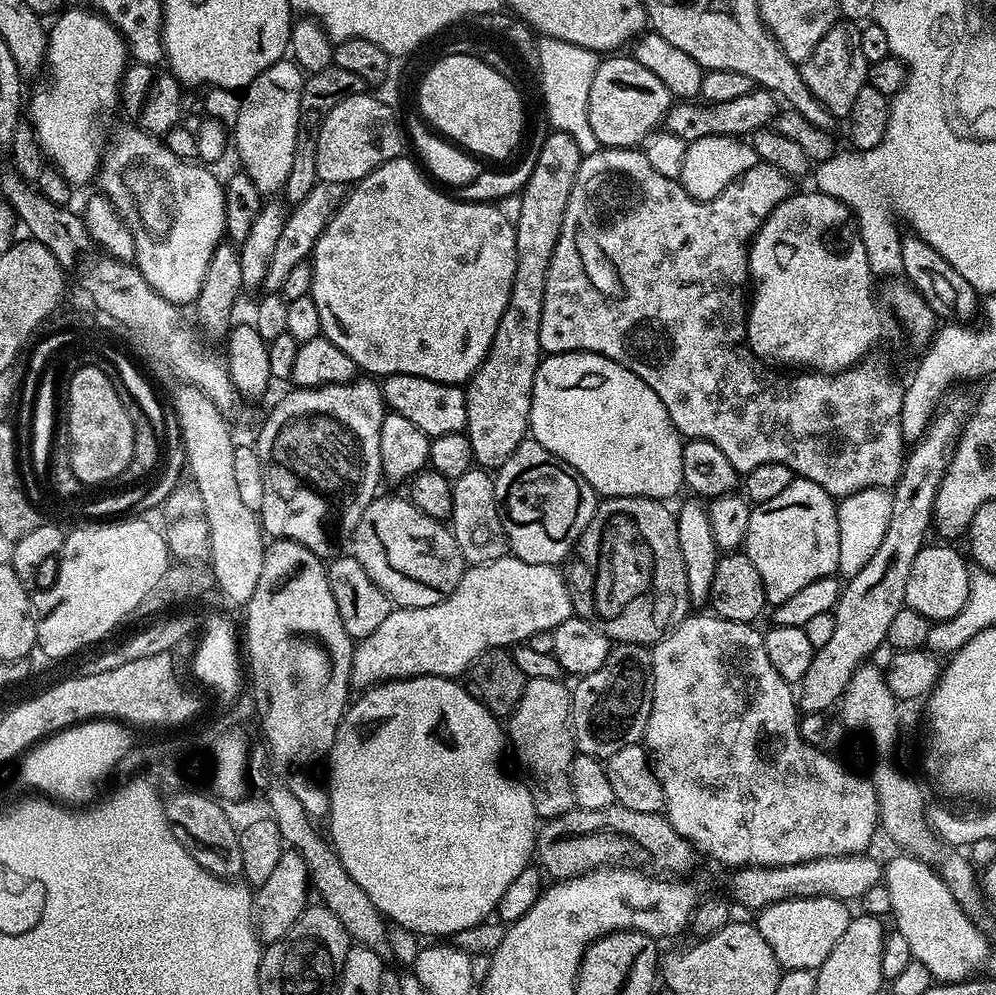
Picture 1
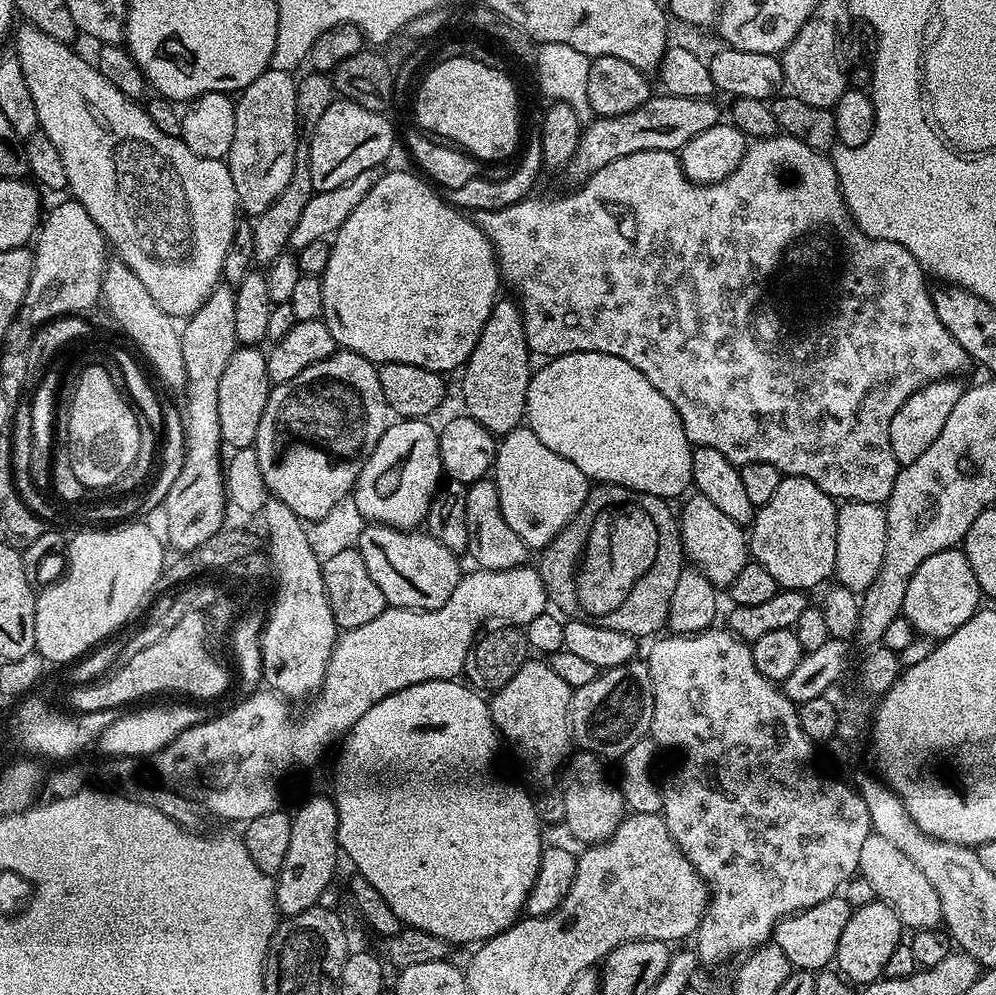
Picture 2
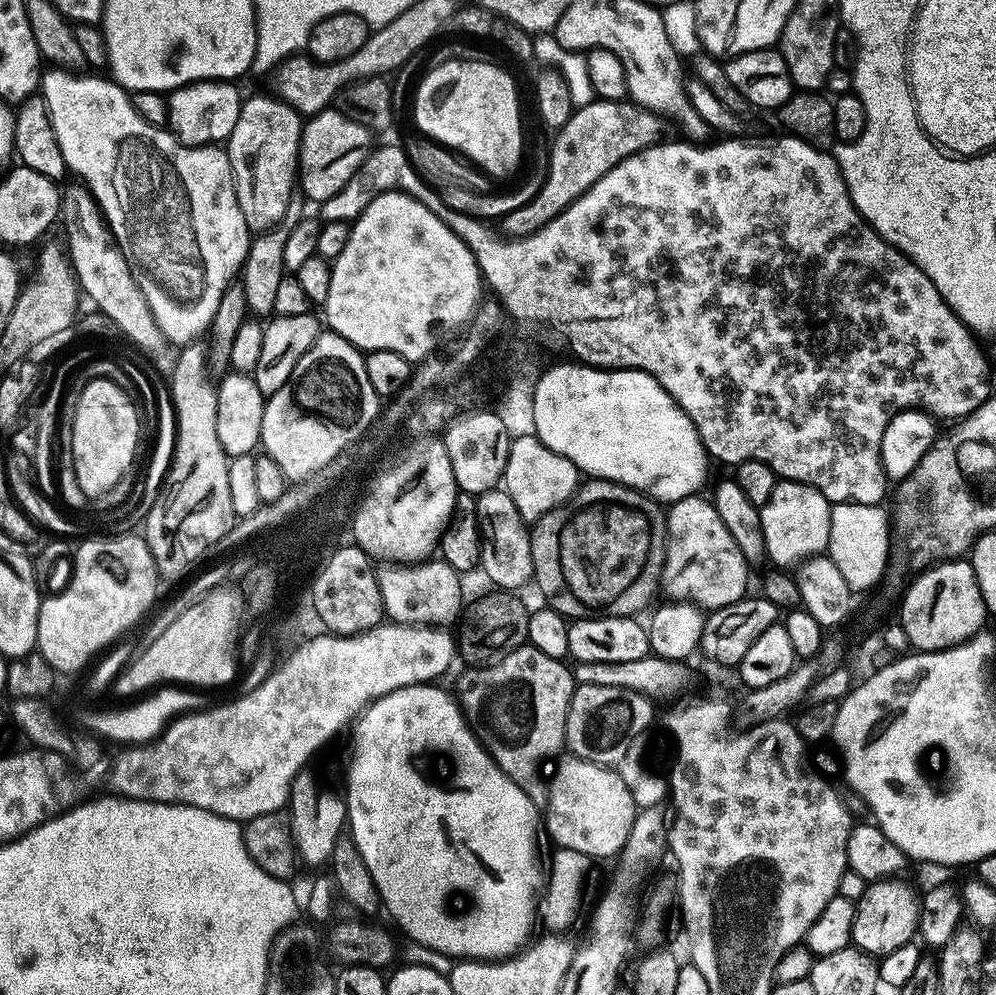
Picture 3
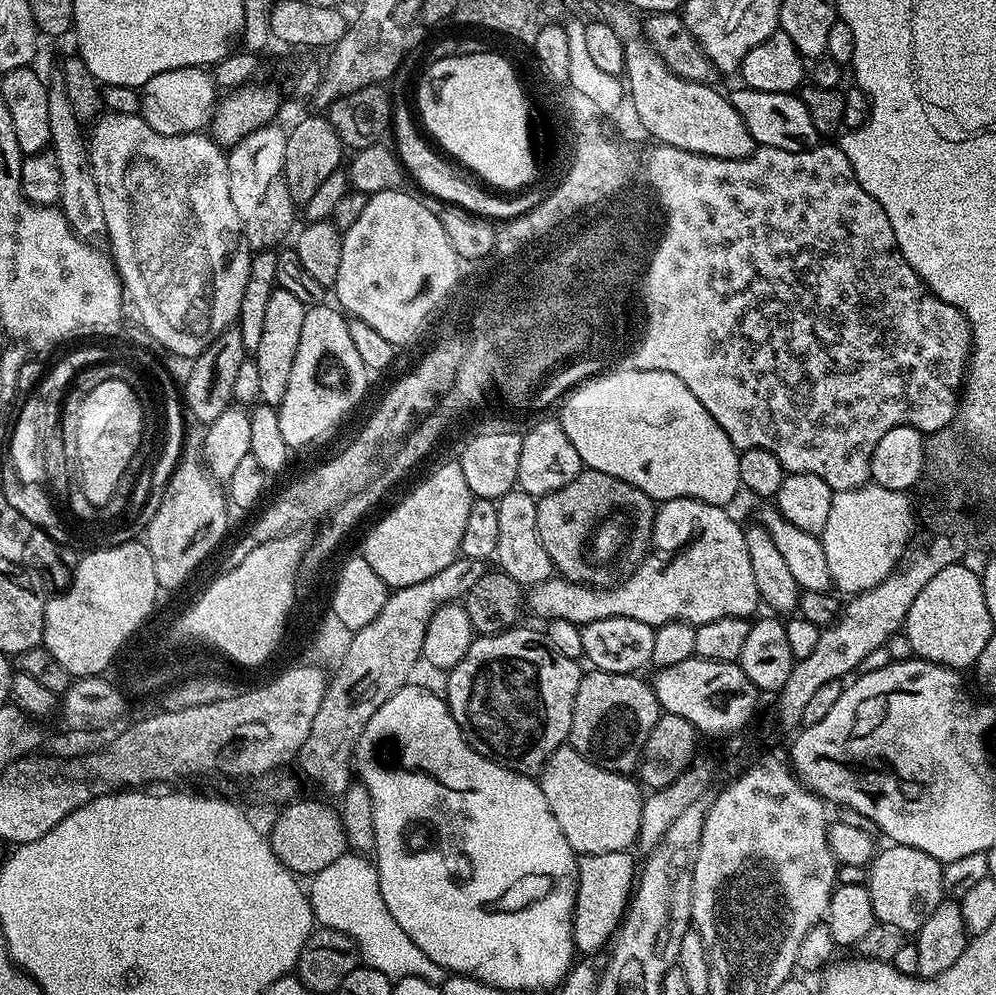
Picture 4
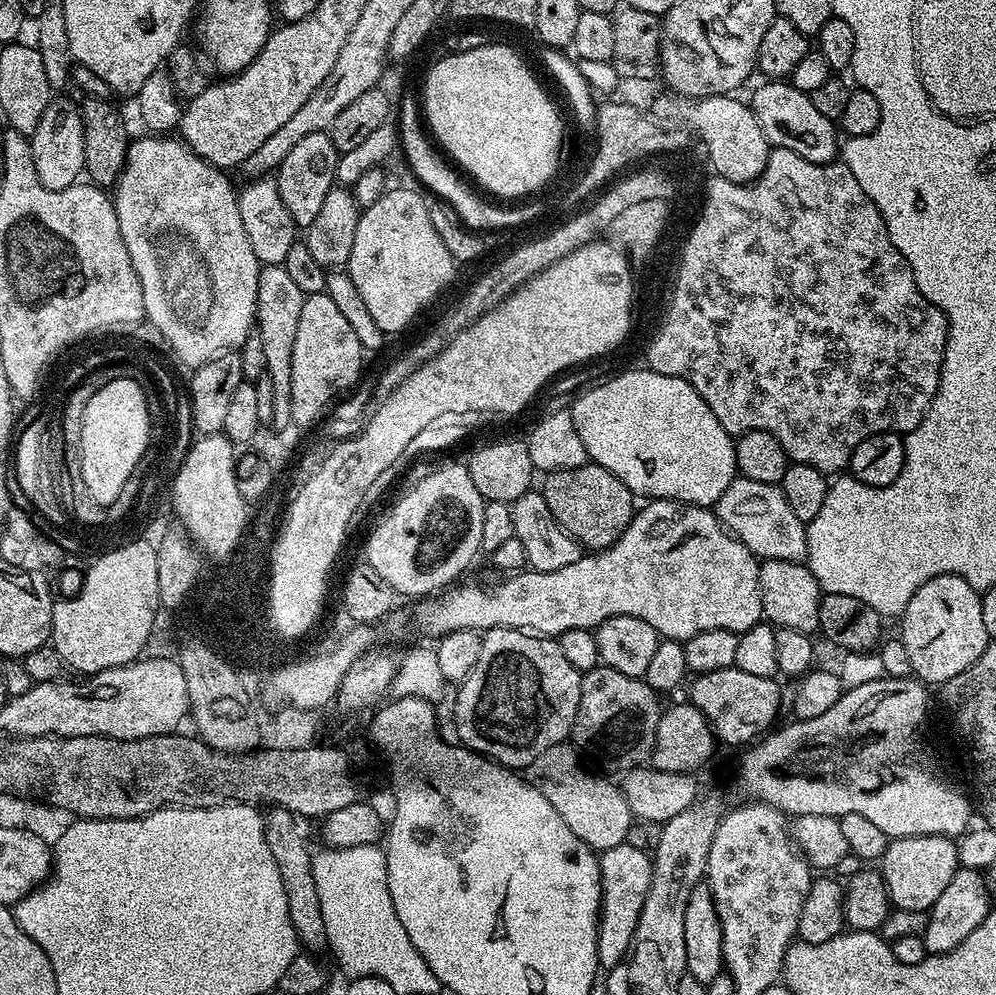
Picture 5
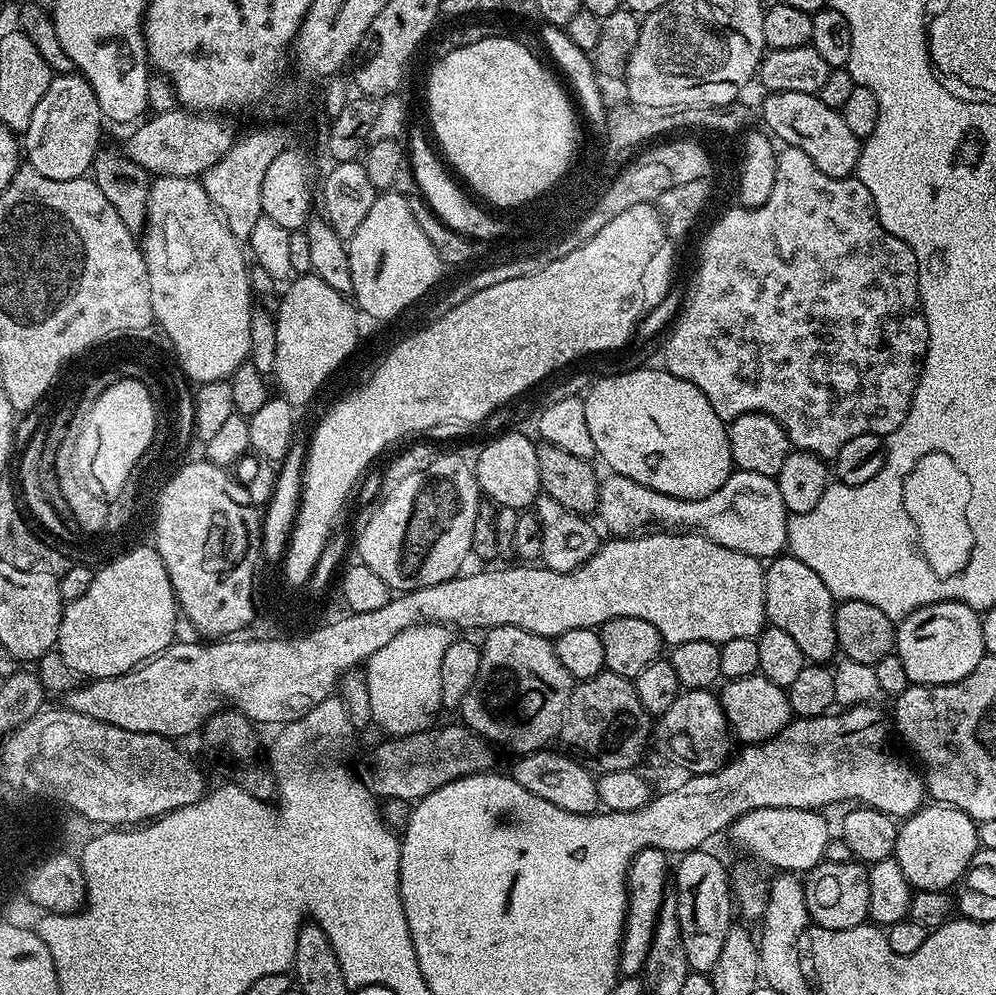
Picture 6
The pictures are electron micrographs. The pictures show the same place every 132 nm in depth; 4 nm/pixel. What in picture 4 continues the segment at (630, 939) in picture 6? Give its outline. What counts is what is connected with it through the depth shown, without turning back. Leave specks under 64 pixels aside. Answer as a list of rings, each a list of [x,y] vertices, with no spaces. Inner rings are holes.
[[[631,851],[607,852],[593,856],[581,855],[576,865],[576,911],[572,914],[572,942],[577,953],[607,949],[632,899],[638,879],[638,860]]]

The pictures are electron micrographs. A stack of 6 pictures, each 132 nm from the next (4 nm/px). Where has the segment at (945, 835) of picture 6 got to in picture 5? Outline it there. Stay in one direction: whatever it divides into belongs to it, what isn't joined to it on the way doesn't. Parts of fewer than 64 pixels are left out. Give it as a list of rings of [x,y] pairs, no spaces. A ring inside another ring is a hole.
[[[902,836],[889,843],[883,864],[889,901],[899,910],[928,912],[938,902],[942,890],[950,886],[950,878],[954,878],[958,867],[956,844],[946,836]]]

